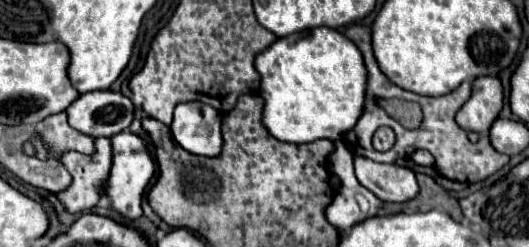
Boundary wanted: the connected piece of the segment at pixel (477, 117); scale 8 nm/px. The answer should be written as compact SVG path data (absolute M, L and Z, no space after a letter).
M479 77L473 83L473 97L457 113L457 123L465 131L489 133L503 109L503 83L499 77Z

